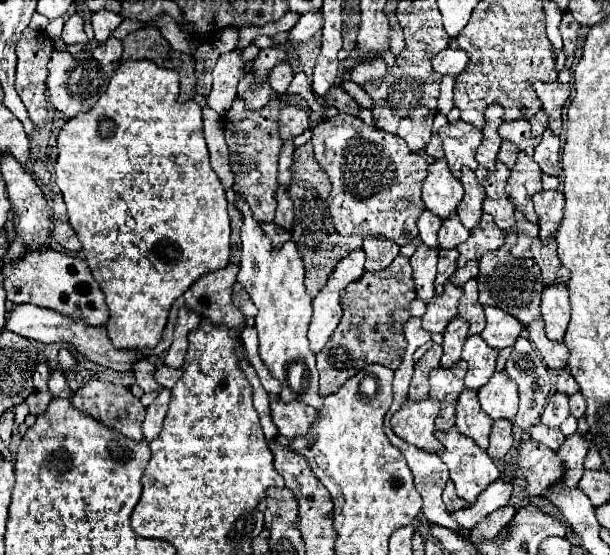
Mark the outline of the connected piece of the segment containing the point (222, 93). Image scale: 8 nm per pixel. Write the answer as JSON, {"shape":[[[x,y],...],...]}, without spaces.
{"shape":[[[233,50],[221,54],[213,68],[213,88],[207,98],[207,104],[219,114],[225,116],[231,102],[237,96],[237,82],[245,74],[245,66],[241,62],[241,52]]]}

